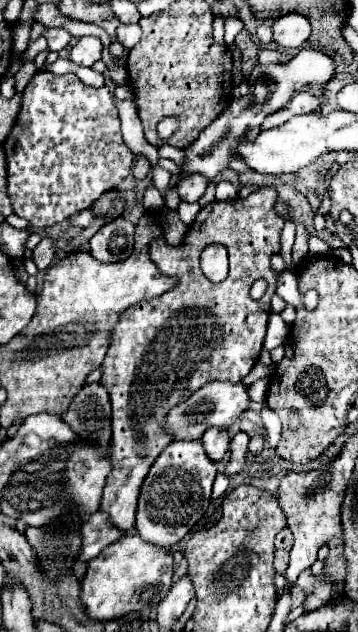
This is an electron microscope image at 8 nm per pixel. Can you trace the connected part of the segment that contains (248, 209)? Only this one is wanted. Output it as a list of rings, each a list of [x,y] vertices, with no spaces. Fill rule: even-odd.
[[[262,187],[246,199],[238,197],[232,201],[214,201],[202,207],[182,245],[172,247],[162,239],[156,239],[150,245],[150,255],[156,267],[166,275],[178,277],[178,285],[152,301],[134,305],[120,317],[116,329],[112,331],[112,345],[100,365],[100,383],[106,385],[112,401],[112,471],[106,479],[100,509],[104,509],[112,521],[124,529],[124,533],[134,527],[140,487],[150,467],[164,447],[174,441],[174,433],[166,429],[166,415],[170,409],[188,399],[200,389],[200,385],[210,381],[242,381],[260,357],[270,315],[270,299],[276,293],[278,281],[278,273],[270,267],[270,257],[280,253],[280,233],[284,227],[284,221],[274,213],[276,197],[278,193],[274,187]],[[212,243],[220,243],[228,249],[230,273],[222,283],[208,281],[200,271],[200,253]],[[256,279],[268,281],[268,289],[260,301],[250,299],[250,287]]]

